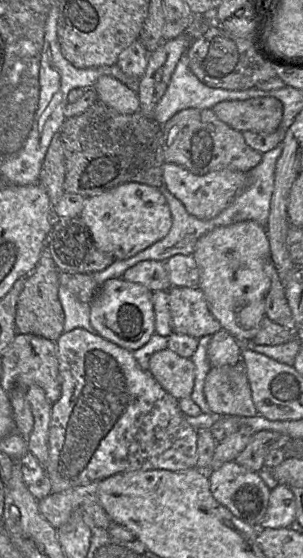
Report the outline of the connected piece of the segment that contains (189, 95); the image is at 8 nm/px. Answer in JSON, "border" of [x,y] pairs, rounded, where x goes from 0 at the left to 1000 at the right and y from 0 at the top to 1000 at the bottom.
{"border":[[[607,95],[564,136],[548,165],[508,195],[505,211],[541,224],[571,206],[607,195],[696,195],[726,181],[838,174],[884,174],[884,167],[848,158],[746,161],[677,152],[627,125],[620,99]]]}

